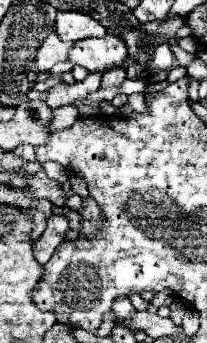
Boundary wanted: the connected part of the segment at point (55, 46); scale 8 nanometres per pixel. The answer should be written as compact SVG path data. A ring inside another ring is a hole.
M49 34L37 50L37 58L35 58L37 70L49 72L53 64L67 60L67 54L69 54L71 48L73 48L73 42L63 42L63 40L59 40L57 34Z

